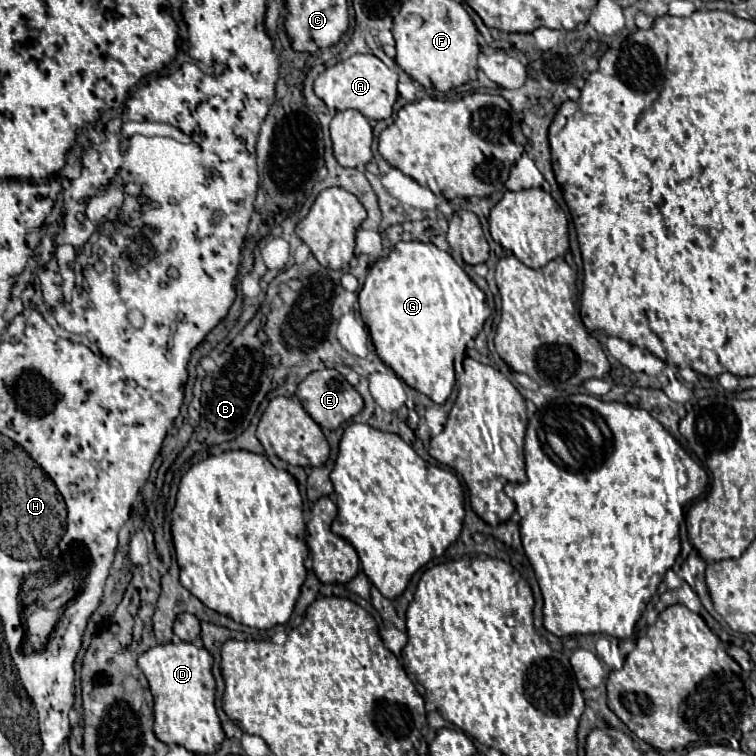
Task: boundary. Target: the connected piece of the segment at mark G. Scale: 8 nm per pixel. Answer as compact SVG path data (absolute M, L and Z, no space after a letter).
M397 242L385 258L379 258L367 272L367 280L358 293L363 322L369 328L377 356L399 378L417 392L429 396L435 404L443 404L455 386L455 372L463 372L467 343L473 340L491 314L485 294L473 284L449 252L425 242Z

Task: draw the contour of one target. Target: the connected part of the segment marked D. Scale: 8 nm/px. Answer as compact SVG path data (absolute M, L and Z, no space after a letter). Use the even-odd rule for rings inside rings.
M191 642L159 644L137 658L137 666L149 682L153 694L155 736L167 746L183 746L195 754L213 754L225 740L215 710L215 678L211 674L211 654Z

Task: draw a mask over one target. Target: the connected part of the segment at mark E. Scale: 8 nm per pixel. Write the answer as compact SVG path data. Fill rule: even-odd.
M329 368L311 372L305 380L301 380L295 396L299 398L303 408L309 412L309 416L319 426L329 428L329 430L339 428L343 422L347 422L349 418L353 418L355 414L359 414L363 410L363 398L359 396L359 392L337 370L329 370Z

